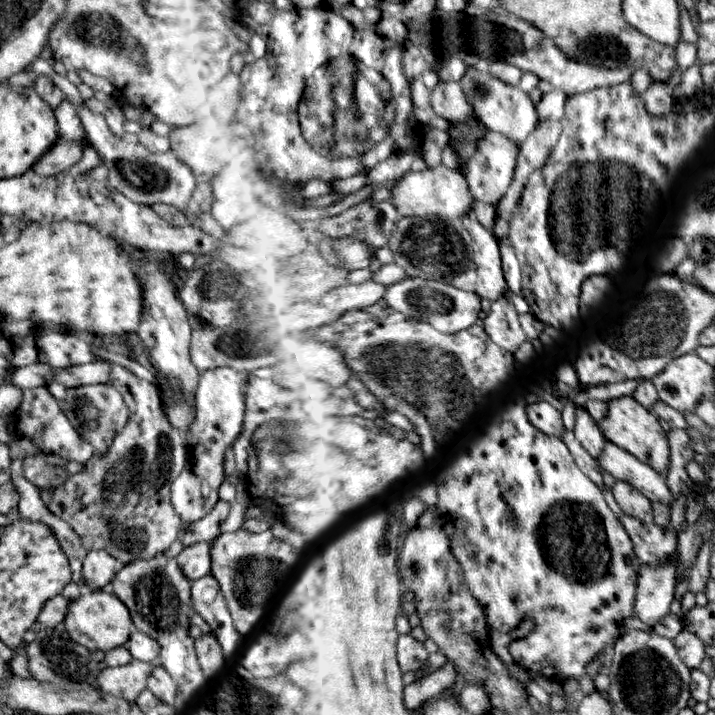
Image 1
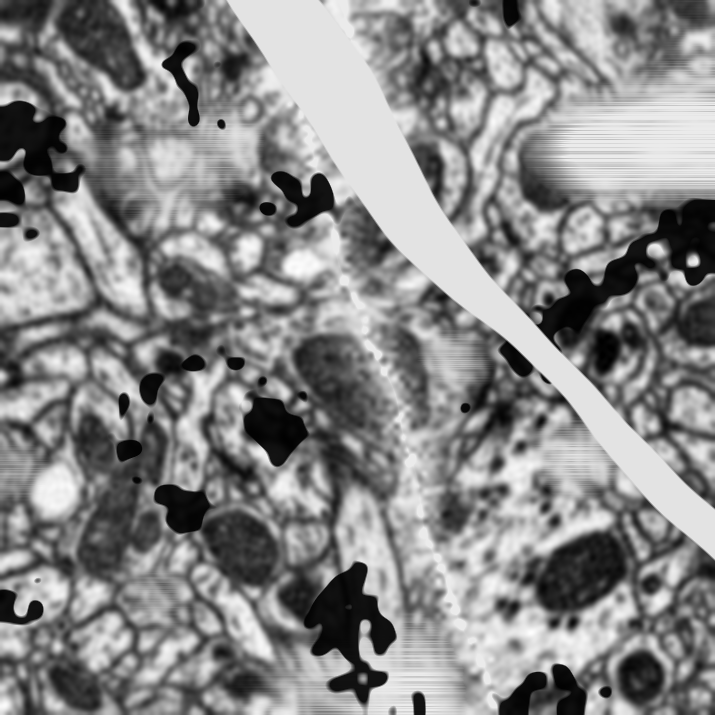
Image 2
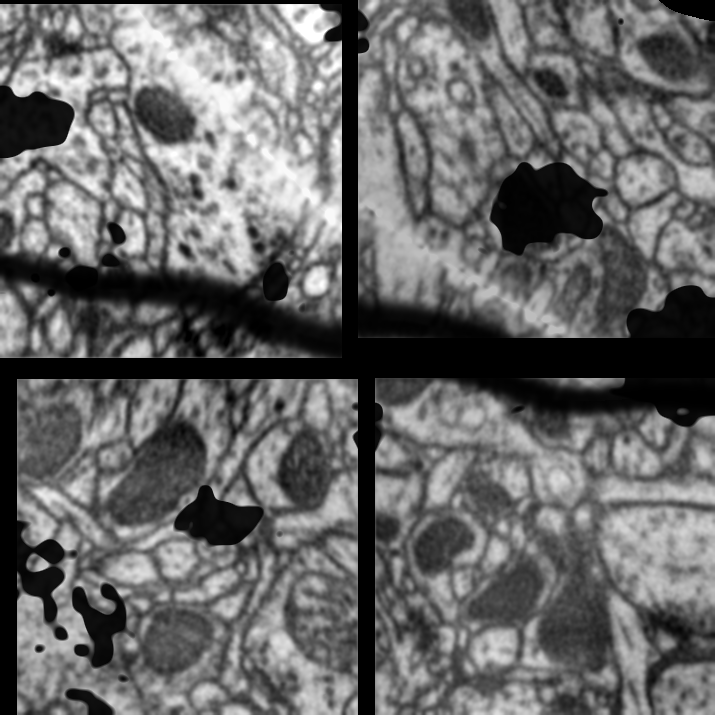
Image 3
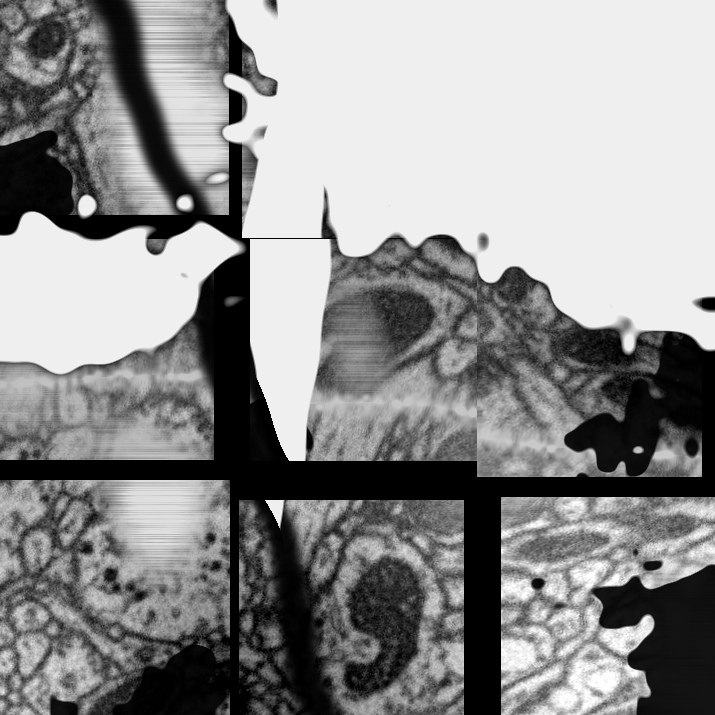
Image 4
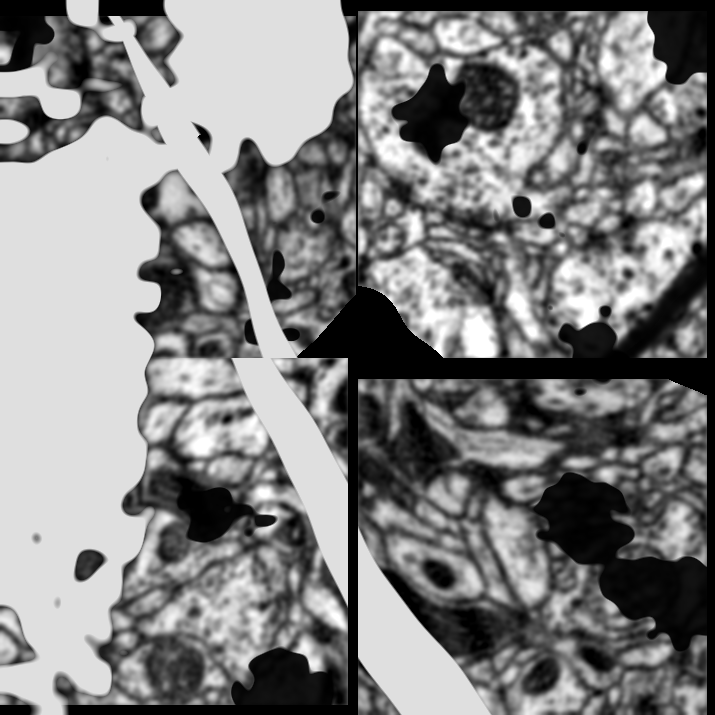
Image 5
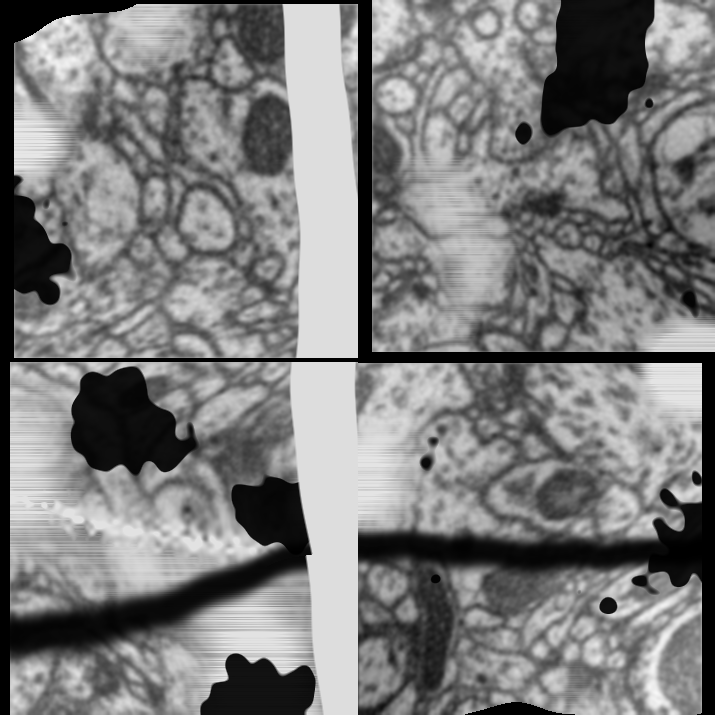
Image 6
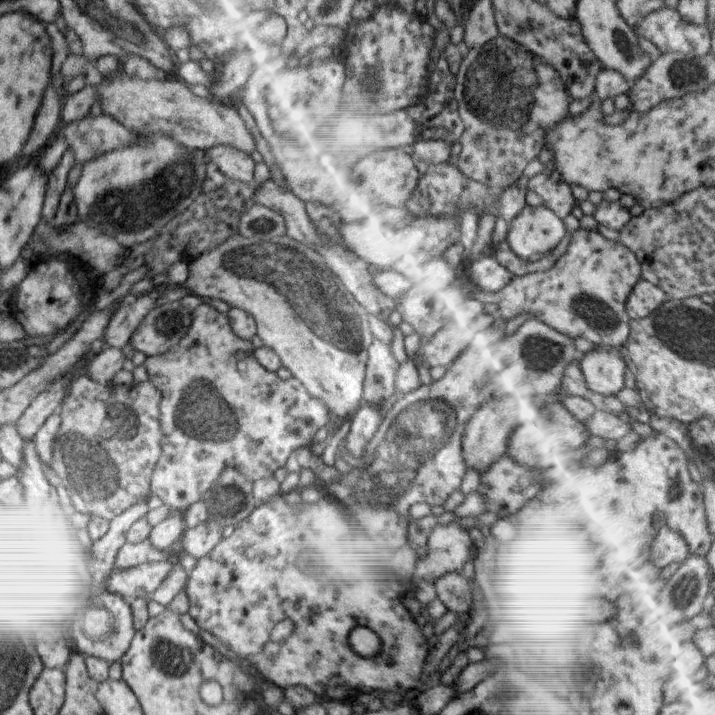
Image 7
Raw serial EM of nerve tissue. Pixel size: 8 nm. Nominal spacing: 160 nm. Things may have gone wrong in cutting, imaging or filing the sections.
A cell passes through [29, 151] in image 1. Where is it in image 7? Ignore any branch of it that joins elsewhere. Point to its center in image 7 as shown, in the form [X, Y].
[3, 71]

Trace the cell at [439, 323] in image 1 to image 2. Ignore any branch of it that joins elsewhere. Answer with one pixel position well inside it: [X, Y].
[395, 289]

